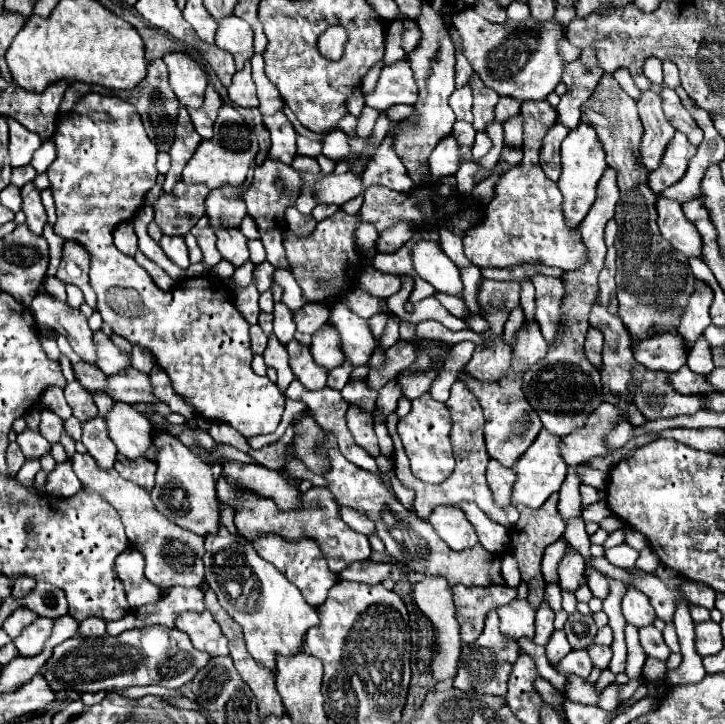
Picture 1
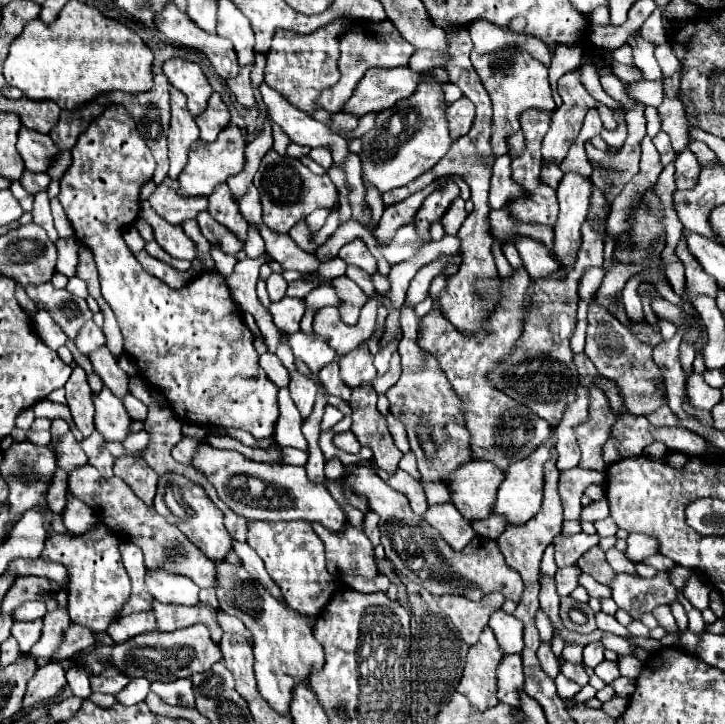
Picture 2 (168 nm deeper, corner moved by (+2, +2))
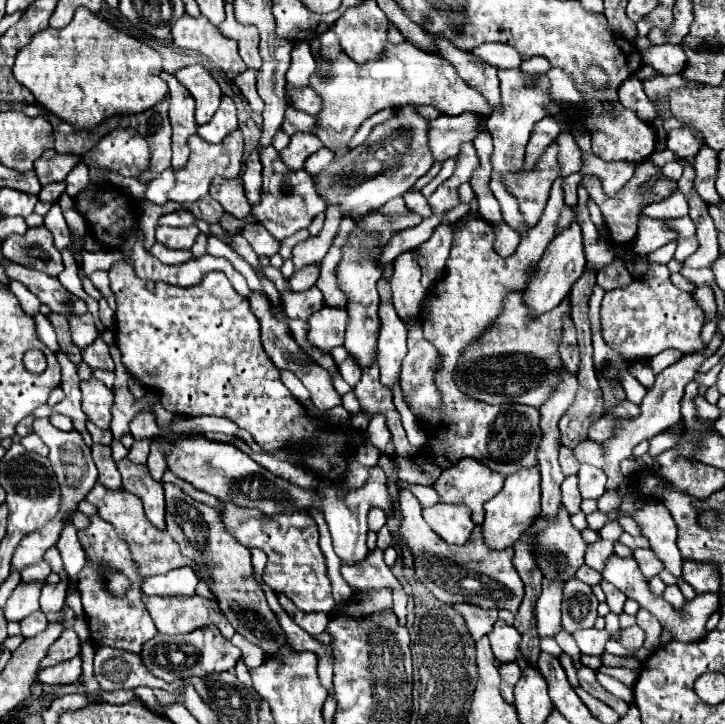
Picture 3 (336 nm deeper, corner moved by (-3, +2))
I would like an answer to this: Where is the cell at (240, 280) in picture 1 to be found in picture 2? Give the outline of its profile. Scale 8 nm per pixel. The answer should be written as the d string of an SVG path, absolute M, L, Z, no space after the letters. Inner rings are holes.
M250 223L248 224L247 239L244 246L247 257L257 258L265 253L264 241L260 236L258 229Z

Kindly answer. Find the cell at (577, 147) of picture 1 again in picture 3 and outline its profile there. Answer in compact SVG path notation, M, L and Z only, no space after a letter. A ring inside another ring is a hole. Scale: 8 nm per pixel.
M572 207L572 209L574 209L574 221L570 223L570 227L562 229L552 239L552 245L548 245L548 249L544 253L544 261L540 261L540 273L536 273L536 277L532 277L532 285L528 285L528 289L524 291L524 295L526 295L524 299L528 301L528 305L534 313L546 313L546 311L554 309L570 293L570 287L574 285L574 281L584 273L586 257L584 257L582 229L578 223L576 207Z

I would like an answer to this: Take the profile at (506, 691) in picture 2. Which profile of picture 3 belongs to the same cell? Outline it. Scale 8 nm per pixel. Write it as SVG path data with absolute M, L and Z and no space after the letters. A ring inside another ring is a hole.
M516 661L500 665L500 675L502 675L500 693L502 693L506 703L512 703L512 691L514 691L514 685L518 683L518 679L520 679L520 673L522 671L520 671L520 665Z

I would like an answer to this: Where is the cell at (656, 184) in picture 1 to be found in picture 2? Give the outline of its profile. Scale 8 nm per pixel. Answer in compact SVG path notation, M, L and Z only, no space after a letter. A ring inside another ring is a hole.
M685 149L681 155L677 155L677 173L675 173L675 181L677 181L677 189L693 189L695 181L699 179L699 163L695 159L695 155Z

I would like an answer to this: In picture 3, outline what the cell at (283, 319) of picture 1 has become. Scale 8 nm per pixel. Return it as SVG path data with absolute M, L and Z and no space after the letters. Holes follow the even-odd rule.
M310 287L302 293L280 291L280 307L288 319L306 321L314 311L322 309L322 293L318 287Z

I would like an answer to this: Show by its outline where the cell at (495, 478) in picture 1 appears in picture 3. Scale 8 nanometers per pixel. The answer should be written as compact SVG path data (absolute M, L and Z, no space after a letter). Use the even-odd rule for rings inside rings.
M462 457L454 467L442 471L434 489L444 503L466 505L472 511L472 521L482 525L484 503L502 489L502 483L504 477L500 473L472 457Z

